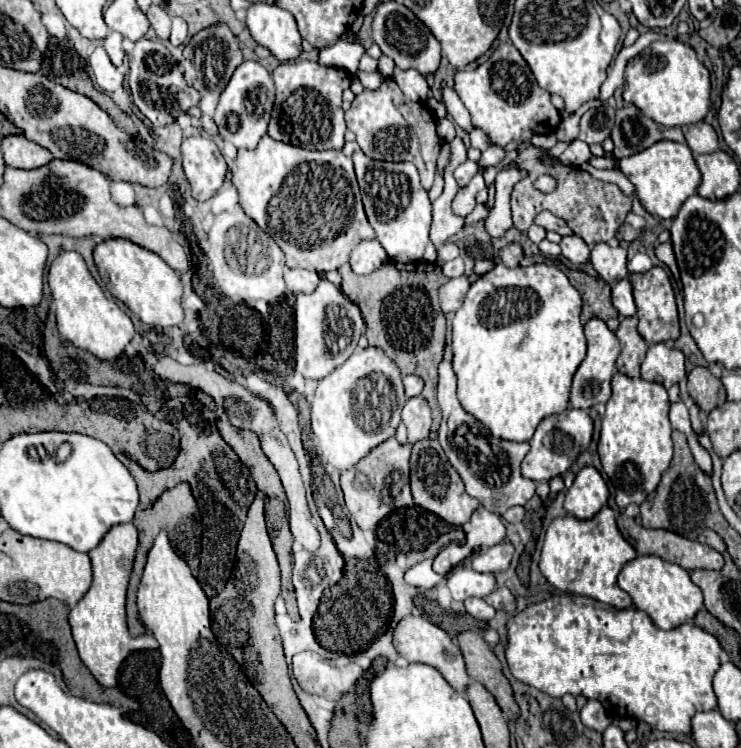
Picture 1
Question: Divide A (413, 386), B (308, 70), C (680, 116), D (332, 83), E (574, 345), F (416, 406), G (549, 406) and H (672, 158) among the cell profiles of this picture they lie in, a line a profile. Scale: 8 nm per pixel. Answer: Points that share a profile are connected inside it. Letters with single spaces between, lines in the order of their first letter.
A
B D
C
E G
F
H

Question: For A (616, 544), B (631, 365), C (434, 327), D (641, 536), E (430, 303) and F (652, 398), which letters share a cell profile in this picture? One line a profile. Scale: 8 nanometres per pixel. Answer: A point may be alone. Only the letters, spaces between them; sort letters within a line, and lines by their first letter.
A
B
C E
D
F

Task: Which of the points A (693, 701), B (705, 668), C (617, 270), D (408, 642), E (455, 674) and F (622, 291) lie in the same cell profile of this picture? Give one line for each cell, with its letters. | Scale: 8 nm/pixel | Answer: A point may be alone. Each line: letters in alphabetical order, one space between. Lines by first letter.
A B
C
D E
F

